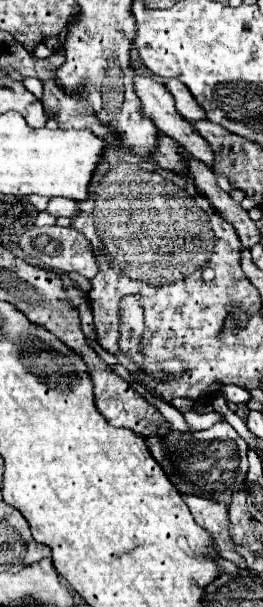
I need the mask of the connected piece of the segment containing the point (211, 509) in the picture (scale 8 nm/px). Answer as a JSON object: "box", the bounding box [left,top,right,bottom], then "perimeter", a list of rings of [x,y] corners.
{"box":[184,496,246,568],"perimeter":[[[184,496],[194,520],[214,536],[214,548],[220,552],[222,558],[246,568],[244,558],[234,550],[234,540],[230,536],[230,518],[228,506],[224,502],[216,502],[202,496]]]}

